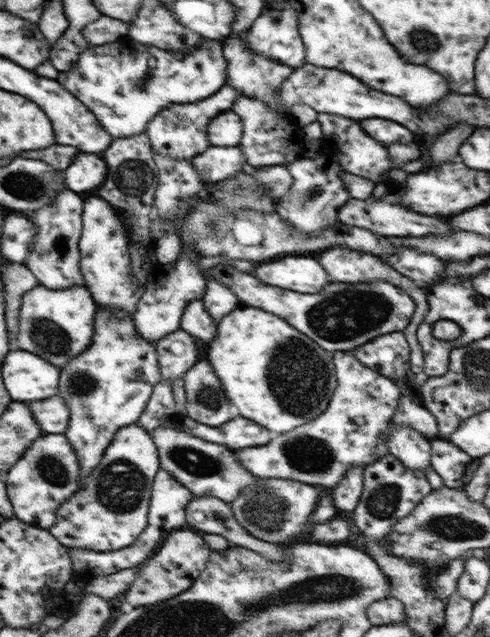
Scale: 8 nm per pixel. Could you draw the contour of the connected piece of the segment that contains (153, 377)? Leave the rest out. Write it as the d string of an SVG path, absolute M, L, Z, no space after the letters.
M100 306L100 310L96 310L96 330L92 336L92 345L84 350L83 354L72 358L61 370L59 396L71 409L70 425L67 427L66 436L79 456L79 486L84 488L86 478L90 476L92 470L96 469L96 466L99 466L116 431L138 422L142 416L148 401L154 396L155 386L162 380L162 365L158 361L155 345L140 338L132 315L124 314L122 310L108 310L106 306Z

